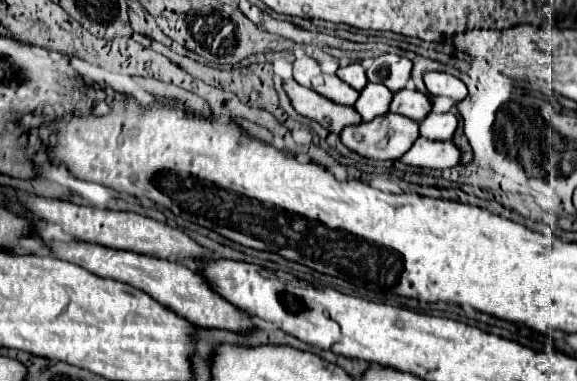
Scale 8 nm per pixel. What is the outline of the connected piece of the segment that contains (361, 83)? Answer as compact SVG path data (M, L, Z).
M352 63L352 65L348 65L348 67L340 67L340 69L336 71L336 75L338 75L342 81L346 81L350 87L354 87L356 91L362 91L362 89L366 87L366 83L368 83L362 63Z

